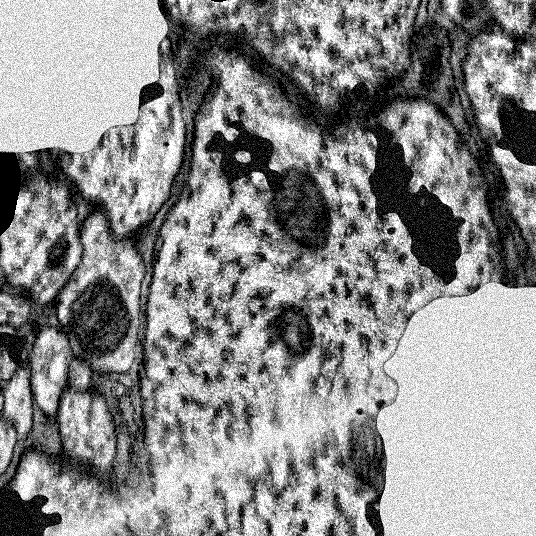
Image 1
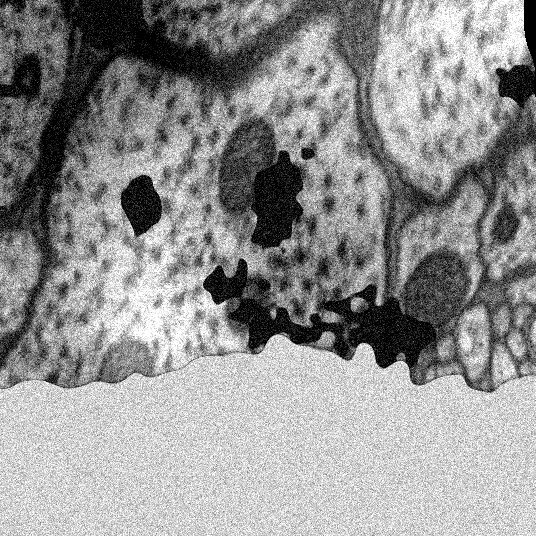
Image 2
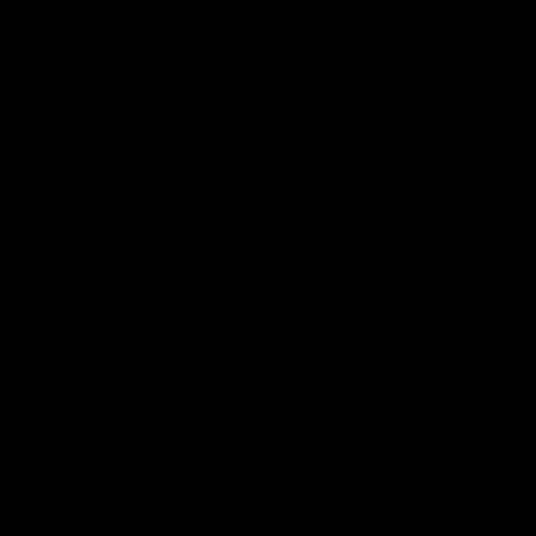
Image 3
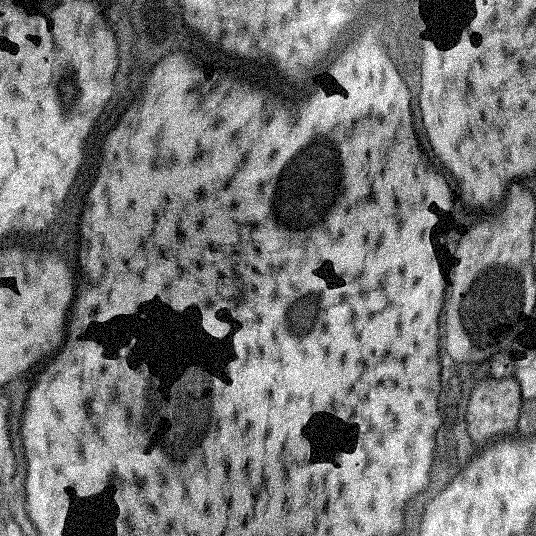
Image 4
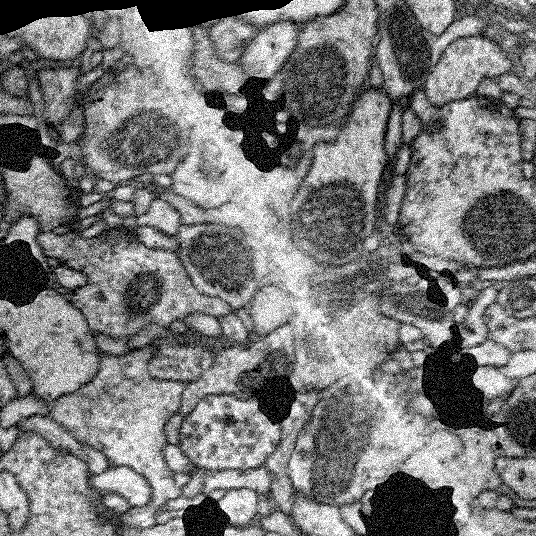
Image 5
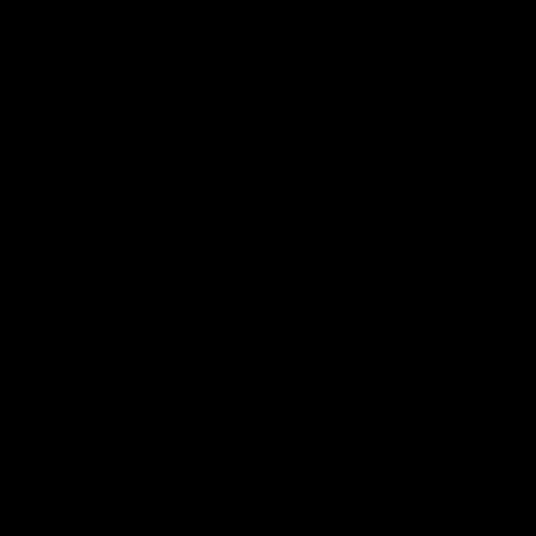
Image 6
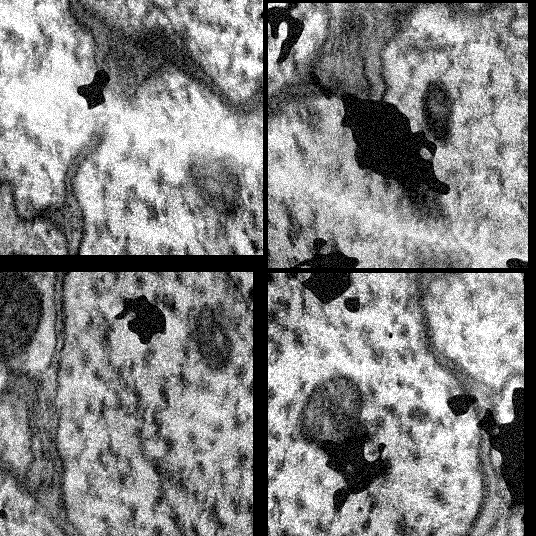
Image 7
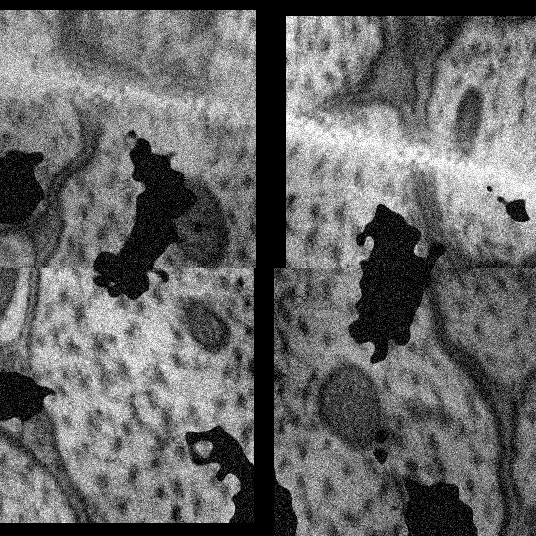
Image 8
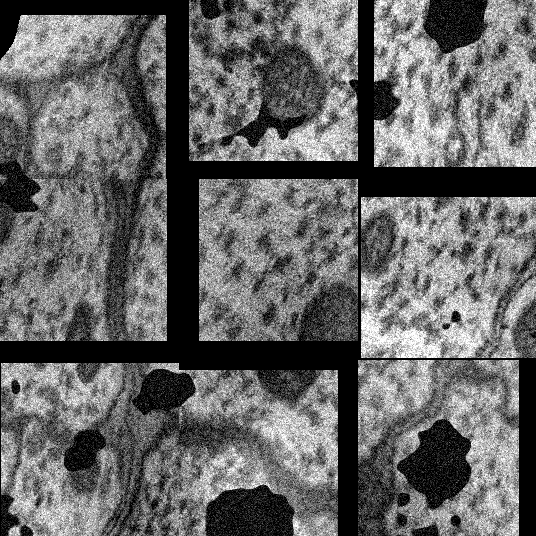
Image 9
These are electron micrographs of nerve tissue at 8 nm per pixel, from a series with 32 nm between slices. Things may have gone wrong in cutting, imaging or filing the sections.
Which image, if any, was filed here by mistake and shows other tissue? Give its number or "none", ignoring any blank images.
5

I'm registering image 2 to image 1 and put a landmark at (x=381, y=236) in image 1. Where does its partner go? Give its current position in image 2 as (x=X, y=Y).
(x=169, y=195)

